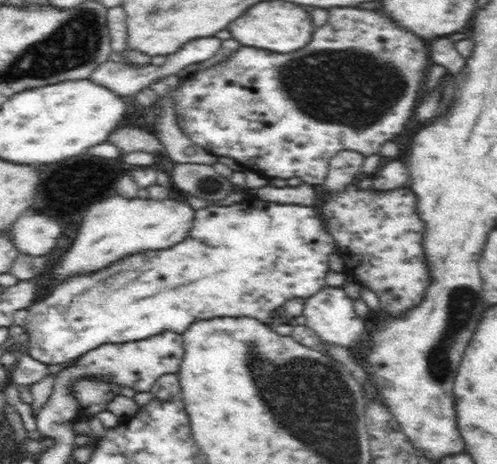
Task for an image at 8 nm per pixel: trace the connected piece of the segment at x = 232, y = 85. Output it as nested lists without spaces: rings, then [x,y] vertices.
[[[334,8],[334,10],[328,9],[327,23],[314,28],[312,38],[304,48],[289,53],[272,53],[252,46],[238,46],[238,50],[229,52],[229,55],[216,65],[198,70],[187,78],[179,80],[174,88],[169,88],[169,100],[171,100],[171,108],[179,131],[209,153],[220,158],[233,158],[240,164],[248,166],[249,170],[257,171],[268,178],[287,179],[298,176],[304,183],[320,188],[328,174],[329,160],[336,153],[352,150],[358,151],[365,157],[378,154],[382,150],[380,146],[388,146],[392,138],[404,130],[404,126],[410,122],[410,116],[416,104],[416,92],[420,90],[426,66],[428,66],[428,52],[424,42],[418,40],[414,34],[392,26],[386,19],[386,15],[380,16],[376,12],[358,10],[358,8]]]

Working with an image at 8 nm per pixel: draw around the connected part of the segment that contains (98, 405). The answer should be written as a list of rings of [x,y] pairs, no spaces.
[[[93,377],[78,378],[78,382],[71,384],[71,392],[74,393],[75,400],[78,400],[78,406],[82,404],[84,408],[88,408],[90,415],[107,410],[108,403],[112,400],[112,396],[118,395],[118,390],[120,388],[117,384],[101,382],[101,379]]]

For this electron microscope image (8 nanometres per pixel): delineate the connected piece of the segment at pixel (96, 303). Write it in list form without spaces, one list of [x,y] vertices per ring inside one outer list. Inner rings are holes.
[[[234,203],[231,205],[207,205],[193,212],[192,226],[188,236],[166,250],[148,250],[144,254],[132,254],[122,258],[120,262],[95,271],[90,274],[71,275],[64,279],[62,283],[54,285],[48,296],[42,300],[30,303],[25,310],[28,317],[25,321],[25,332],[28,335],[26,355],[42,364],[64,364],[70,360],[78,360],[89,350],[94,350],[102,344],[122,344],[132,341],[141,341],[147,336],[158,334],[163,330],[172,330],[182,334],[194,321],[205,320],[214,317],[254,317],[262,323],[269,324],[271,321],[270,312],[274,308],[280,308],[287,300],[299,296],[307,299],[309,296],[320,292],[326,287],[324,280],[328,267],[328,254],[338,252],[335,240],[325,229],[324,220],[320,217],[316,206],[300,206],[299,204],[266,204],[266,208],[250,208],[244,210],[242,204]]]

